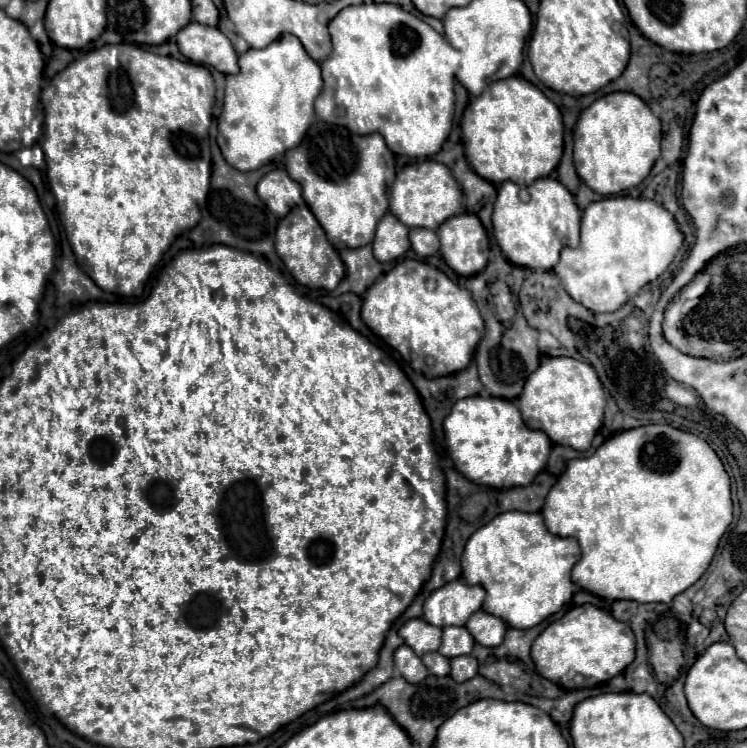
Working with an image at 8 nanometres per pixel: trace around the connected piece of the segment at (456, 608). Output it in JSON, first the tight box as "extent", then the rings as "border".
{"extent":[423,578,485,628],"border":[[[457,578],[429,594],[423,604],[423,620],[439,628],[453,624],[465,626],[465,620],[481,608],[483,600],[485,590],[481,586],[471,586],[463,578]]]}

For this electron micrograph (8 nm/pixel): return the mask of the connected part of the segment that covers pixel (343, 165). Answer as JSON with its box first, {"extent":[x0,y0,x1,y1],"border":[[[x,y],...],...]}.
{"extent":[285,120,395,248],"border":[[[319,120],[309,128],[303,142],[285,154],[285,168],[289,176],[293,176],[293,180],[301,184],[307,206],[317,216],[319,224],[325,228],[325,234],[329,236],[329,242],[333,246],[345,244],[349,248],[359,248],[373,242],[375,226],[389,208],[389,198],[387,198],[389,182],[393,182],[395,178],[395,156],[387,148],[379,132],[357,136],[341,126],[331,126]]]}

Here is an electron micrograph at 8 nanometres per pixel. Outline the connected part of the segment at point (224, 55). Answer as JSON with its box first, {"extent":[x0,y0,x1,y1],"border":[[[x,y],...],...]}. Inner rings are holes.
{"extent":[177,22,237,74],"border":[[[189,22],[177,34],[179,52],[195,64],[213,66],[223,74],[237,74],[237,54],[225,34],[217,28],[203,26],[197,22]]]}

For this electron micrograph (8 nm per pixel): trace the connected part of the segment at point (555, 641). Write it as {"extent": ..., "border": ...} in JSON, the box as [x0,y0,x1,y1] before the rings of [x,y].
{"extent":[531,604,633,690],"border":[[[593,604],[573,606],[563,618],[551,622],[531,646],[531,658],[537,672],[565,690],[607,682],[621,674],[633,662],[633,656],[633,630]]]}

